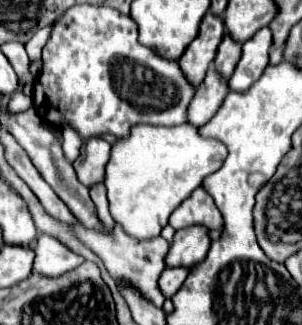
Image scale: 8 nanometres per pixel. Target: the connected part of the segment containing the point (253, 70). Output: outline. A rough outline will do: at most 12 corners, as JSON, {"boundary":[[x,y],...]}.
{"boundary":[[271,31],[243,43],[229,89],[245,93],[269,61]]}

